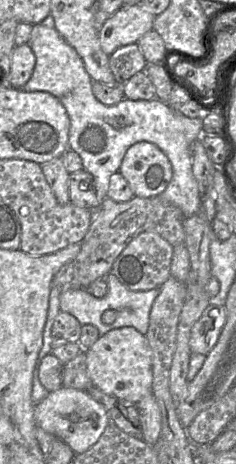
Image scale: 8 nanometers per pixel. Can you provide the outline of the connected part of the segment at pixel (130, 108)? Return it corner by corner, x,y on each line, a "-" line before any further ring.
41,24
34,25
27,44
36,57
36,64
31,78
21,89
26,92
48,92
62,103
70,120
68,134
69,149
80,156
83,169
93,176
98,201
102,203
107,197
110,177
118,172
127,149
137,142
146,141
155,144
167,156
173,170
172,179
167,188
155,197
160,197
161,200
175,205
182,211
185,217
193,216
199,210
201,200
198,183
192,171
191,144
202,136
203,119
186,117
158,98
152,100
130,100
124,98
111,106
101,103
93,95
92,79
85,71
81,57
61,37
55,28
48,28

